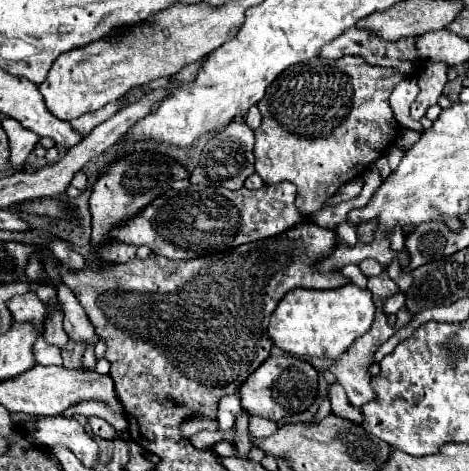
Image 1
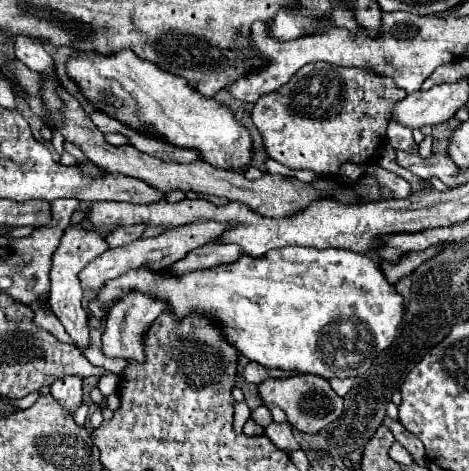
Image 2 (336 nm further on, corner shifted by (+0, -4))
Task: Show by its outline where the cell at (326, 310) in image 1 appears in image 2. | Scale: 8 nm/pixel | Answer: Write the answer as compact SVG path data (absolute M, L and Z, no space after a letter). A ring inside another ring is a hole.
M283 248L279 252L267 252L261 258L241 256L233 264L221 264L213 270L197 270L183 278L171 278L163 270L127 272L115 280L109 280L103 292L89 302L93 314L91 324L97 326L105 310L119 300L125 290L145 290L161 300L169 302L175 316L187 316L187 312L215 312L219 324L227 332L227 338L243 356L259 362L267 368L297 370L307 374L319 374L323 378L355 378L363 374L373 358L385 350L397 336L397 326L403 316L403 298L387 284L379 264L367 254L343 252L343 250L311 250L311 248Z

